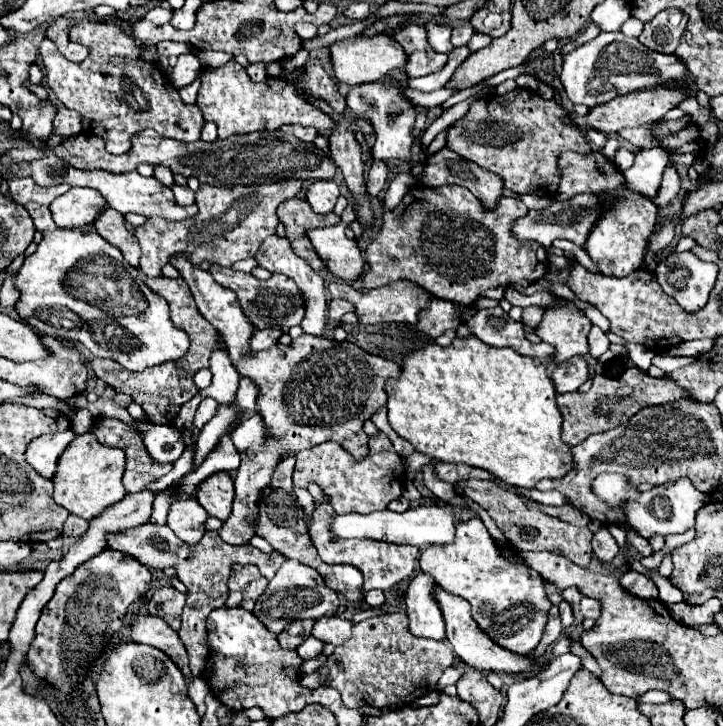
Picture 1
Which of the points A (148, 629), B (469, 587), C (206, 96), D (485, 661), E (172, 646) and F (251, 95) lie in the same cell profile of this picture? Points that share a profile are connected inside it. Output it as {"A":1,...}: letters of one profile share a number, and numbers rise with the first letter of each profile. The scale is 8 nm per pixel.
{"A":1,"B":2,"C":3,"D":4,"E":1,"F":3}

